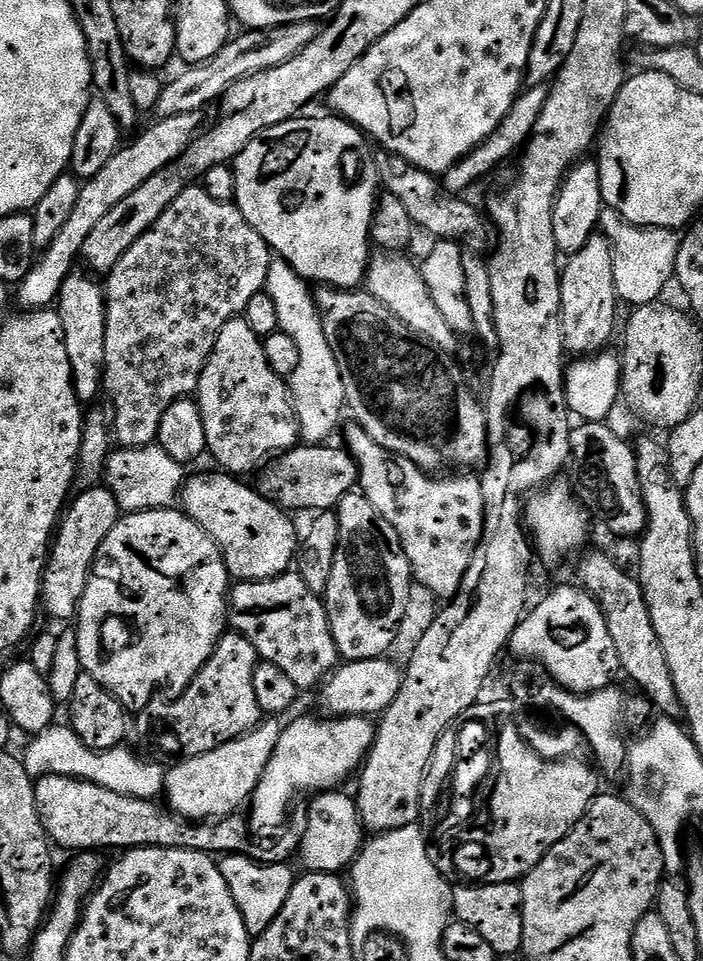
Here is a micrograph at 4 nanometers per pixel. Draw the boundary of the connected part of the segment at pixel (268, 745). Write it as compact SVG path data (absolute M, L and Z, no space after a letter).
M276 718L261 719L260 725L252 732L242 734L222 746L218 750L210 750L201 756L190 756L181 759L181 764L169 767L164 774L163 795L168 796L167 807L183 820L194 820L197 822L215 822L241 811L240 807L247 805L256 793L258 782L278 746L278 738L282 731L282 724Z

